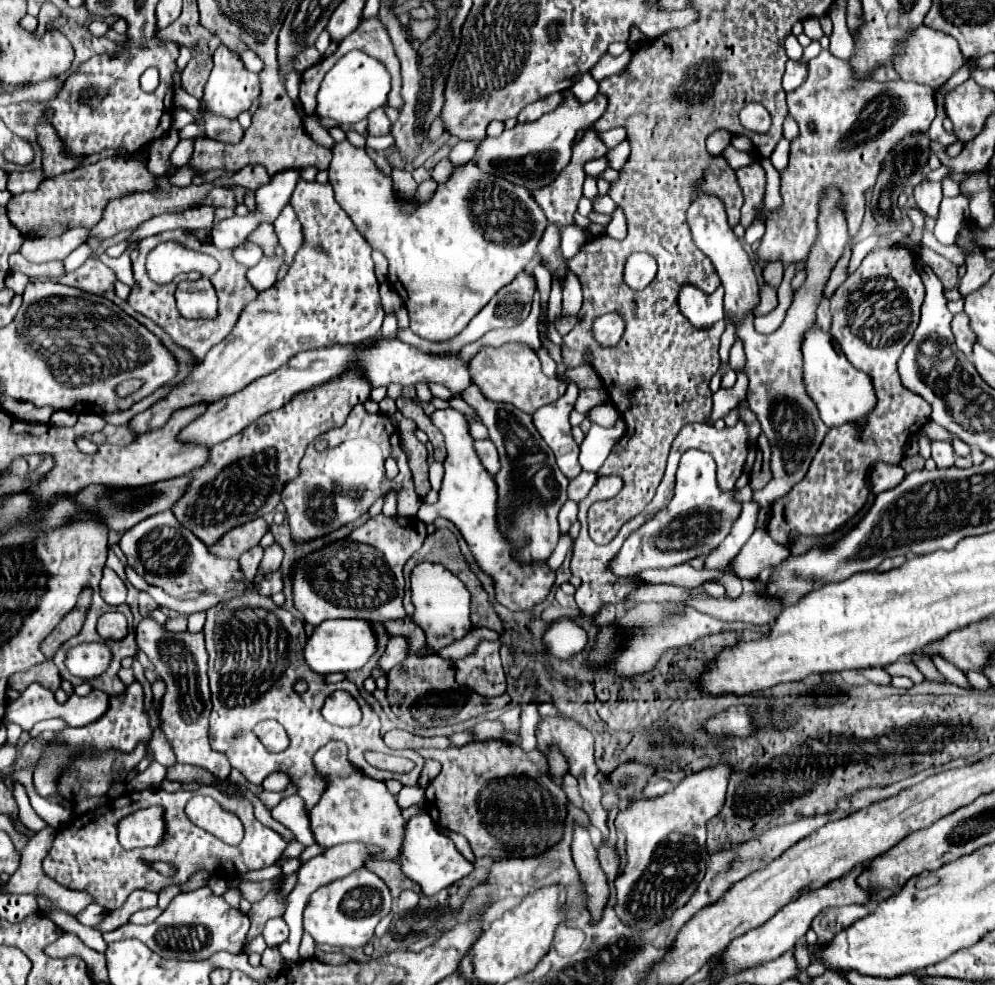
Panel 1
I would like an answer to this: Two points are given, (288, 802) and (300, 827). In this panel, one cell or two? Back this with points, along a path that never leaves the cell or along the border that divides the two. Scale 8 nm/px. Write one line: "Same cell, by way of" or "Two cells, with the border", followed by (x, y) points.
Same cell, by way of (292, 814)

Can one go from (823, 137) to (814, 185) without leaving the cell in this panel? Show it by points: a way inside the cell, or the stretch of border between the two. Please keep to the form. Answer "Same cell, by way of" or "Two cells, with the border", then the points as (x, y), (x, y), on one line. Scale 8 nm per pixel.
Same cell, by way of (823, 161)

